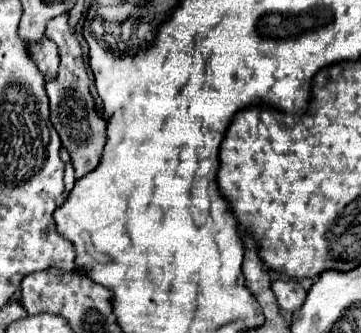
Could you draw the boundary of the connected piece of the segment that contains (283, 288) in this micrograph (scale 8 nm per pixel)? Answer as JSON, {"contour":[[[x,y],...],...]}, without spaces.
{"contour":[[[274,281],[272,291],[276,295],[278,307],[286,311],[296,311],[306,299],[306,291],[298,281]]]}

